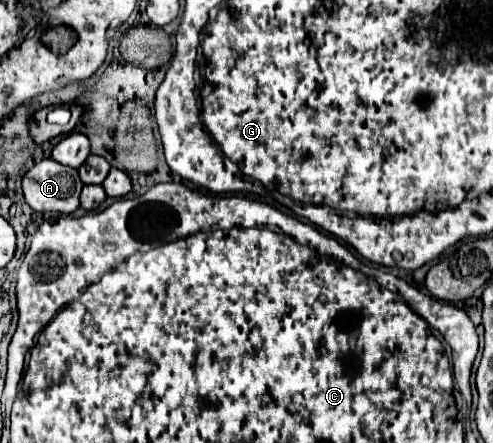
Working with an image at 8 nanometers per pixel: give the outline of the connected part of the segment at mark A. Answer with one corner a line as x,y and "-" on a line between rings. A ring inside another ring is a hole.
44,158
36,162
22,178
22,192
28,206
36,212
58,212
58,214
72,214
80,206
80,190
82,182
76,168
68,168
52,158

